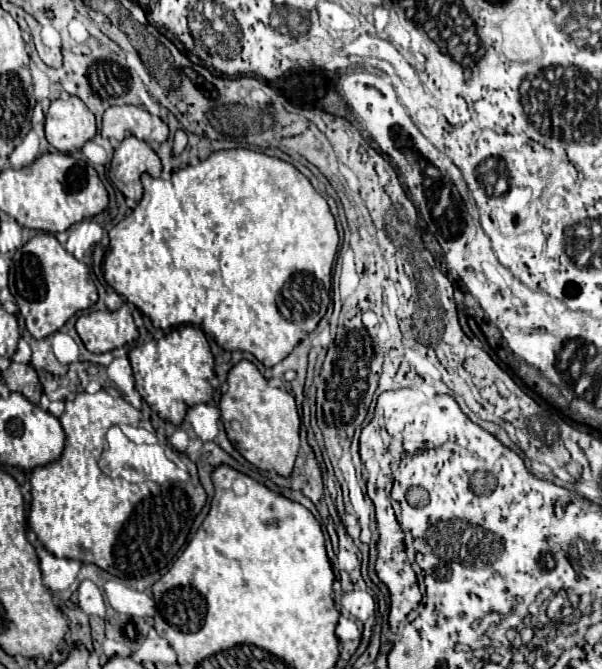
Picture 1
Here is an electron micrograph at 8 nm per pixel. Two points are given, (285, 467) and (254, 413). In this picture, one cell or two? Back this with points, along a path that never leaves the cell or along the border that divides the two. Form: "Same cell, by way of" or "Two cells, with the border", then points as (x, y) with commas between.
Same cell, by way of (268, 437)

